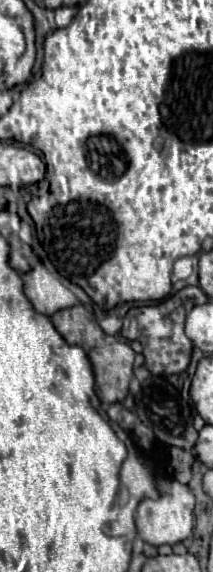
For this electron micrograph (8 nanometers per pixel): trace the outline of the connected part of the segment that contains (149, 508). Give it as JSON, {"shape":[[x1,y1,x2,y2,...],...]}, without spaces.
{"shape":[[156,478,156,488,160,492,160,498,156,498,156,500,146,498,138,504,138,510,136,510,138,536,152,546,160,546,160,544,172,546,176,542,186,540,192,534,196,496,186,484,182,484,174,478]]}

